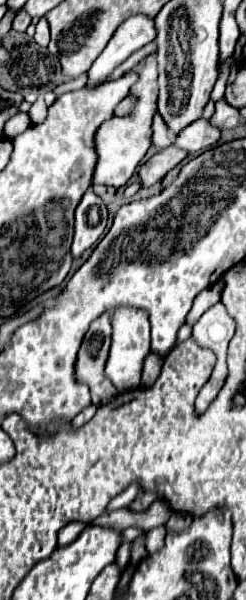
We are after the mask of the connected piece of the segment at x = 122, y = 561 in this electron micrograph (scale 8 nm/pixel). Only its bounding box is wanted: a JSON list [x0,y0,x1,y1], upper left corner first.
[115,542,132,570]

